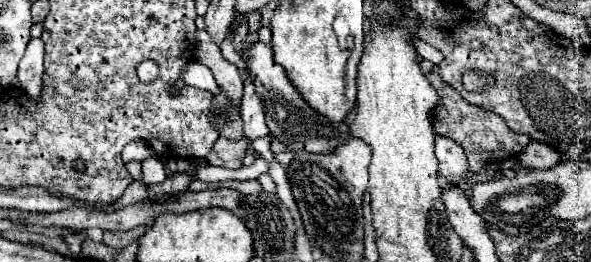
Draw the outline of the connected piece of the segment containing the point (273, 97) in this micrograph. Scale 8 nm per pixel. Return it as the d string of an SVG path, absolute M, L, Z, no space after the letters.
M237 17L239 25L233 33L233 47L243 55L249 55L249 73L253 75L257 83L257 93L261 95L263 107L265 107L265 117L267 117L267 127L273 133L275 139L285 143L291 151L309 151L309 153L333 153L339 145L351 139L349 125L345 121L335 123L329 121L327 117L319 115L309 103L301 97L301 93L293 87L289 77L285 75L283 67L273 61L273 53L265 43L255 43L249 51L241 51L241 43L245 41L245 17Z

